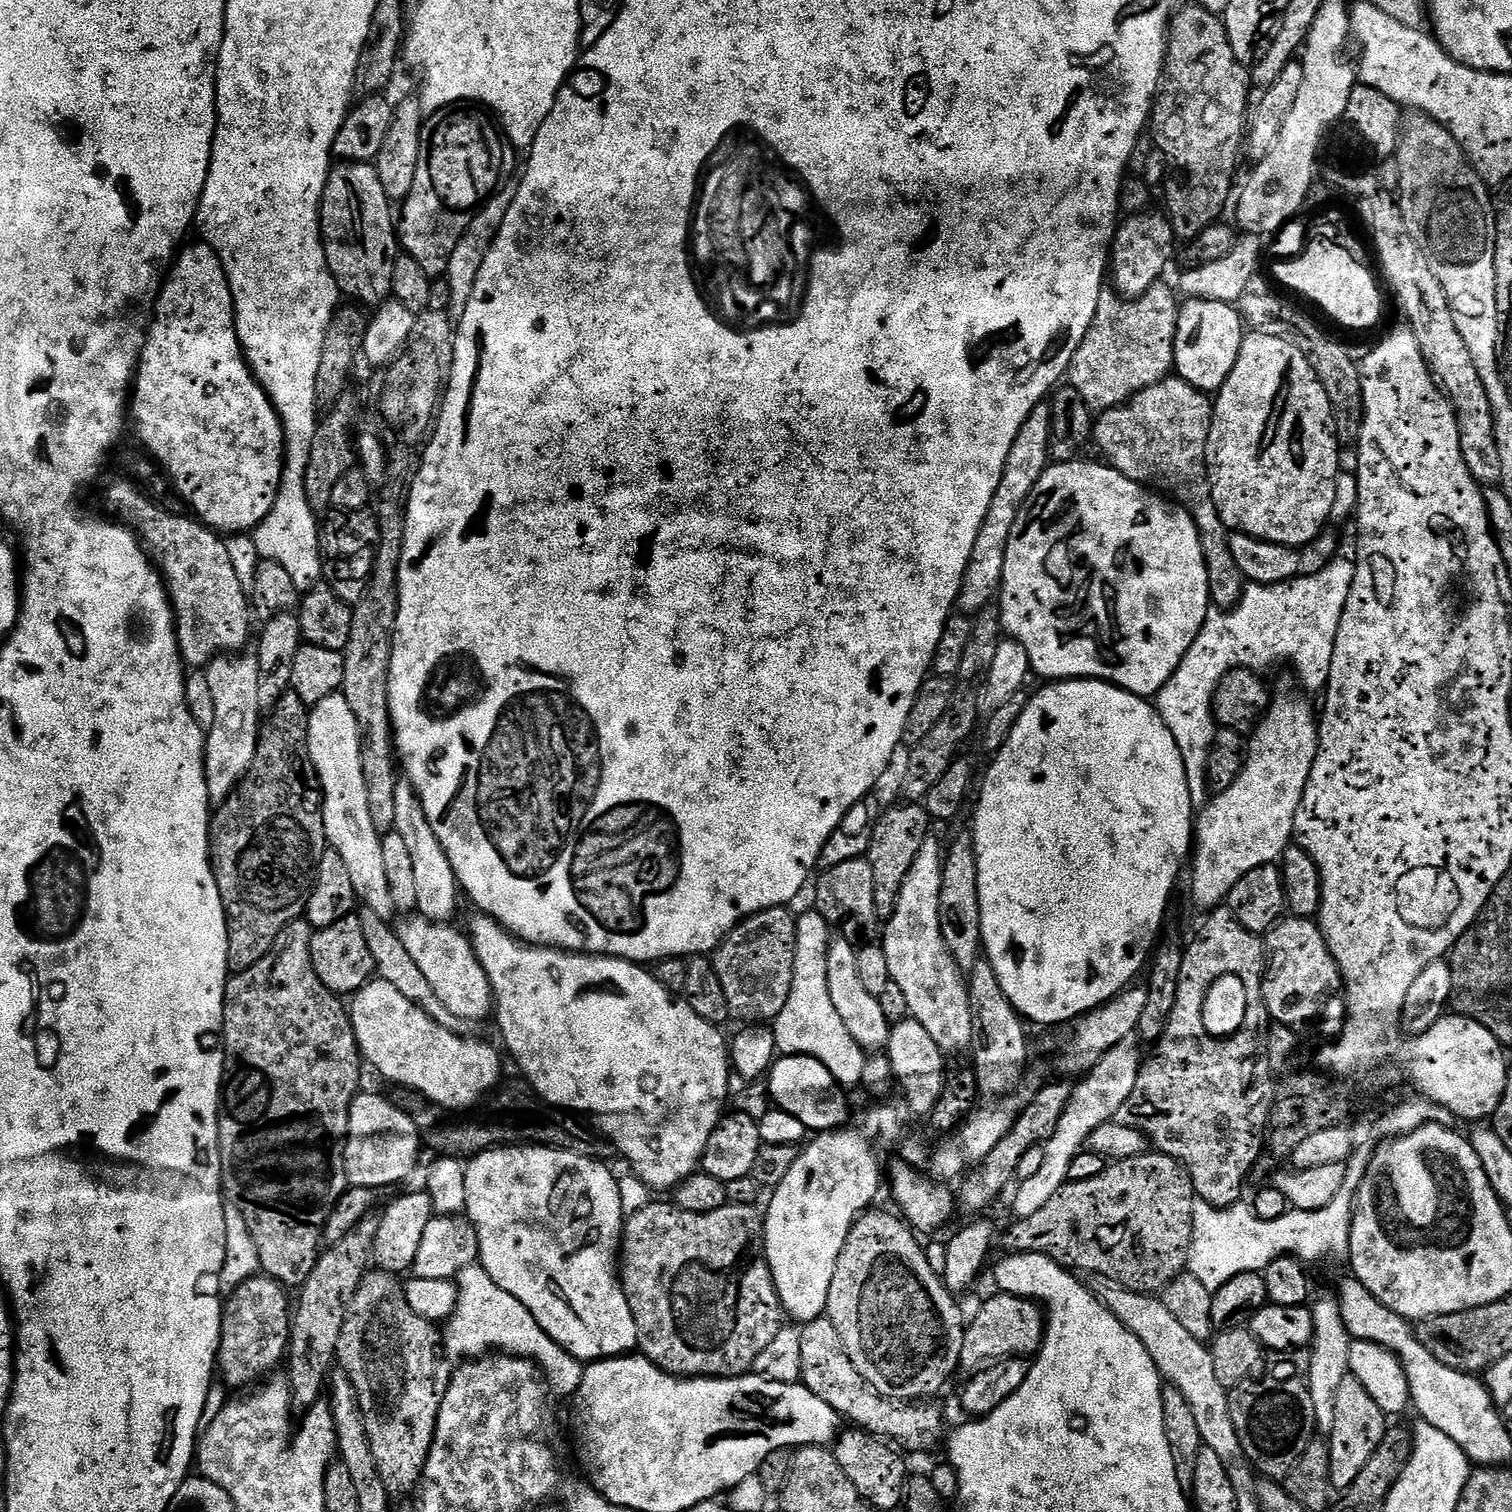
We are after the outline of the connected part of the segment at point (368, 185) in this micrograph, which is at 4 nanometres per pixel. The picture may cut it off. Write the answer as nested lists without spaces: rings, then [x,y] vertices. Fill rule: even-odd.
[[[345,160],[333,163],[332,167],[328,169],[328,181],[324,187],[324,196],[320,199],[320,234],[324,241],[326,262],[328,263],[330,274],[336,279],[336,285],[340,287],[341,293],[345,297],[353,296],[354,299],[361,300],[361,302],[356,301],[361,305],[372,304],[371,306],[379,306],[393,295],[392,279],[394,278],[395,262],[398,257],[398,228],[394,223],[394,216],[392,220],[392,208],[394,208],[393,201],[388,199],[386,190],[382,190],[382,178],[378,178],[378,170],[375,163],[363,160]]]

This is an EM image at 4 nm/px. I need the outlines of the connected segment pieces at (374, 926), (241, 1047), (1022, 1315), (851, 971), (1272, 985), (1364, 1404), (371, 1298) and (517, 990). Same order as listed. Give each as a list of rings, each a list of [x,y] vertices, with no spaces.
[[[365,907],[363,911],[359,913],[359,918],[362,922],[362,930],[366,933],[366,943],[370,945],[370,954],[376,963],[379,979],[390,982],[390,986],[394,986],[394,990],[398,990],[398,994],[410,998],[410,1002],[414,1002],[423,1012],[430,1014],[430,1018],[434,1018],[434,1022],[446,1026],[451,1032],[467,1033],[469,1031],[467,1028],[470,1028],[469,1021],[450,1014],[450,1010],[446,1010],[446,1006],[442,1006],[442,1002],[438,1002],[438,994],[434,994],[434,986],[430,986],[430,982],[426,982],[426,977],[422,974],[422,970],[418,970],[414,958],[410,958],[410,954],[406,954],[406,946],[402,946],[395,927],[391,923],[388,925],[389,921],[385,917],[379,916],[373,908]]]
[[[304,918],[287,924],[282,930],[282,934],[278,934],[278,938],[272,949],[266,954],[266,958],[254,962],[254,966],[250,966],[250,970],[235,973],[229,979],[224,991],[222,1043],[226,1061],[226,1083],[222,1089],[220,1114],[220,1183],[226,1199],[234,1202],[238,1206],[238,1210],[242,1210],[242,1218],[246,1218],[246,1226],[250,1226],[254,1246],[258,1246],[263,1275],[271,1276],[273,1280],[277,1280],[289,1290],[302,1289],[307,1279],[310,1278],[322,1253],[324,1227],[328,1225],[328,1219],[334,1206],[350,1187],[348,1174],[344,1169],[344,1144],[348,1140],[348,1111],[353,1100],[361,1091],[360,1064],[362,1065],[362,1057],[352,1029],[352,1018],[345,1001],[336,993],[326,990],[326,986],[322,986],[322,978],[318,978],[318,974],[314,970],[314,962],[310,958],[310,942],[313,931],[312,925]]]
[[[1009,1292],[995,1294],[976,1312],[976,1317],[967,1321],[960,1355],[960,1368],[968,1374],[979,1372],[985,1362],[1005,1361],[1009,1358],[1032,1358],[1044,1347],[1044,1330],[1046,1327],[1046,1312],[1035,1300],[1027,1300],[1021,1296],[1012,1296]]]
[[[843,938],[833,939],[828,948],[828,981],[830,982],[830,998],[834,1001],[834,1010],[842,1014],[842,1022],[846,1022],[846,1030],[850,1030],[850,1038],[858,1042],[858,1046],[869,1053],[887,1049],[888,1040],[892,1037],[893,1025],[889,1024],[886,1014],[882,1012],[880,998],[870,994],[866,986],[862,986],[862,978],[858,978],[857,945]]]
[[[1289,915],[1282,919],[1271,928],[1263,937],[1264,954],[1266,957],[1266,967],[1264,970],[1264,985],[1262,986],[1262,994],[1264,1001],[1268,1007],[1269,1017],[1275,1023],[1284,1024],[1288,1028],[1296,1030],[1296,1007],[1302,1003],[1304,994],[1310,991],[1311,999],[1318,1000],[1323,992],[1330,988],[1339,989],[1342,984],[1342,977],[1340,975],[1340,968],[1336,964],[1336,960],[1330,954],[1328,943],[1323,936],[1321,940],[1306,940],[1306,946],[1300,948],[1300,952],[1296,954],[1296,916]]]
[[[1350,1374],[1342,1379],[1334,1401],[1334,1428],[1327,1439],[1330,1450],[1330,1482],[1337,1493],[1343,1494],[1350,1486],[1350,1482],[1354,1482],[1358,1474],[1362,1474],[1362,1469],[1366,1467],[1366,1462],[1370,1462],[1374,1450],[1378,1450],[1390,1424],[1383,1410],[1378,1406],[1378,1402],[1370,1398],[1366,1386],[1362,1386],[1362,1382],[1358,1382],[1358,1378]]]
[[[372,1270],[367,1273],[353,1300],[345,1308],[336,1360],[339,1366],[341,1364],[344,1367],[341,1368],[343,1375],[347,1376],[356,1391],[366,1430],[370,1434],[374,1462],[378,1462],[378,1474],[382,1474],[382,1482],[389,1496],[411,1497],[424,1480],[424,1467],[428,1464],[428,1455],[432,1450],[440,1407],[454,1375],[454,1364],[451,1364],[453,1361],[444,1347],[441,1329],[433,1321],[414,1314],[399,1275]]]
[[[476,914],[466,932],[488,974],[500,1036],[532,1089],[555,1108],[593,1116],[595,1127],[615,1144],[617,1153],[628,1159],[629,1169],[649,1189],[675,1189],[697,1171],[706,1142],[725,1115],[724,1103],[730,1100],[730,1044],[723,1031],[700,1018],[683,999],[674,999],[639,963],[529,944],[483,914]]]

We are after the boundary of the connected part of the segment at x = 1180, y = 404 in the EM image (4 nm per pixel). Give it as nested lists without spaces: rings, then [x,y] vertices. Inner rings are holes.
[[[1162,380],[1139,392],[1128,403],[1099,413],[1094,424],[1094,444],[1104,451],[1103,459],[1126,478],[1173,497],[1181,496],[1176,497],[1181,501],[1192,500],[1196,496],[1192,485],[1196,480],[1196,464],[1203,465],[1208,459],[1212,405],[1205,393],[1186,381]]]

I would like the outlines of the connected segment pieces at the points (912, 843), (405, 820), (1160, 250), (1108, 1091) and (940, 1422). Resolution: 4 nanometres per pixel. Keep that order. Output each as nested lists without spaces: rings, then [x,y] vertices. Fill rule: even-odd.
[[[900,802],[897,808],[888,808],[879,813],[874,826],[874,838],[870,838],[867,860],[870,870],[874,870],[874,906],[878,910],[881,921],[888,921],[898,906],[898,894],[902,890],[902,882],[906,882],[906,874],[910,874],[910,866],[914,866],[914,858],[918,858],[918,850],[930,839],[928,827],[934,821],[920,802]]]
[[[407,778],[397,779],[394,790],[394,830],[402,834],[406,846],[410,850],[410,859],[414,861],[414,879],[418,890],[416,912],[428,920],[448,922],[456,912],[456,903],[462,900],[462,892],[456,882],[454,866],[450,866],[450,858],[446,858],[446,850],[442,850],[442,842],[438,842],[438,834],[434,834],[434,826],[430,826],[430,818],[426,818],[426,810],[416,793],[416,787]]]
[[[1145,210],[1138,216],[1127,217],[1119,225],[1110,249],[1110,280],[1116,283],[1112,283],[1115,291],[1127,300],[1136,300],[1145,295],[1155,283],[1162,280],[1168,263],[1174,260],[1172,243],[1176,244],[1178,239],[1172,232],[1172,221],[1167,215],[1160,213],[1159,216],[1152,211]]]
[[[1129,1038],[1118,1042],[1114,1050],[1110,1050],[1101,1058],[1097,1064],[1092,1067],[1091,1072],[1087,1073],[1073,1087],[1072,1096],[1069,1098],[1065,1112],[1062,1114],[1061,1121],[1058,1122],[1058,1128],[1043,1145],[1045,1157],[1043,1165],[1039,1166],[1037,1173],[1031,1173],[1028,1181],[1022,1181],[1018,1184],[1016,1197],[1012,1200],[1012,1208],[1017,1219],[1024,1219],[1037,1213],[1058,1194],[1058,1190],[1063,1184],[1069,1183],[1070,1162],[1087,1145],[1090,1134],[1098,1130],[1098,1126],[1115,1121],[1118,1110],[1134,1094],[1134,1086],[1138,1082],[1138,1074],[1142,1063],[1140,1056],[1141,1045],[1135,1039]],[[1084,1080],[1084,1081],[1083,1081]]]
[[[826,1318],[810,1320],[800,1328],[800,1333],[802,1334],[802,1374],[800,1375],[802,1383],[814,1394],[818,1394],[818,1398],[822,1398],[822,1402],[826,1402],[826,1406],[833,1408],[845,1421],[853,1420],[856,1423],[853,1425],[857,1429],[870,1432],[874,1436],[887,1438],[892,1442],[900,1440],[899,1447],[901,1449],[909,1448],[912,1452],[930,1451],[935,1446],[936,1439],[940,1435],[942,1435],[941,1437],[945,1435],[944,1420],[932,1402],[891,1400],[889,1396],[884,1396],[878,1390],[874,1390],[874,1386],[870,1382],[866,1382],[866,1378],[862,1378],[862,1374],[858,1374],[854,1362],[850,1362],[850,1354],[846,1354],[846,1346],[842,1346],[842,1338],[838,1334],[838,1330],[834,1330],[834,1322],[830,1322]]]

